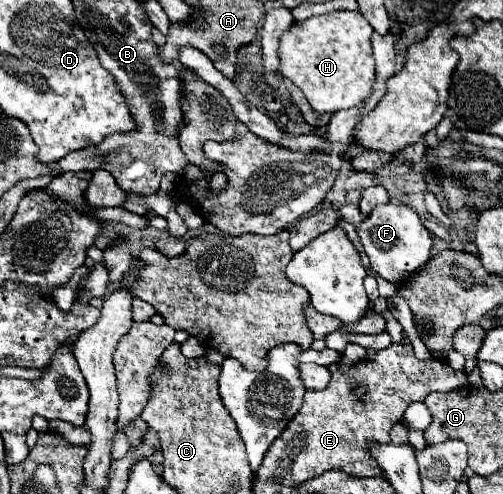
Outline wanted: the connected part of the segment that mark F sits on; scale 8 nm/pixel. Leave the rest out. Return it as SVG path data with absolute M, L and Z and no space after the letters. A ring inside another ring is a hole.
M385 203L377 205L377 209L371 211L371 215L365 217L361 227L357 229L363 249L371 261L371 269L391 281L397 283L403 277L415 273L421 265L425 265L431 257L431 233L421 223L419 213L405 203Z

